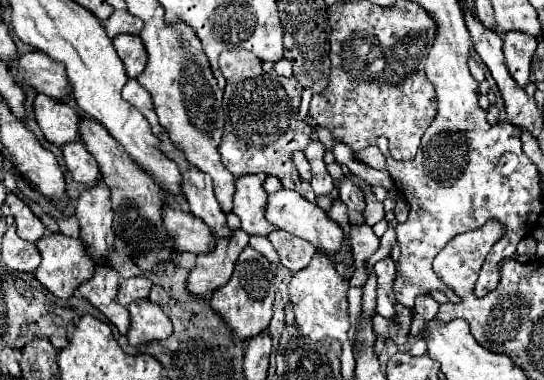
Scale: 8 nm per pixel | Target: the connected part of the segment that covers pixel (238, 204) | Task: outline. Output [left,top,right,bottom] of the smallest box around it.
[234,175,276,235]

